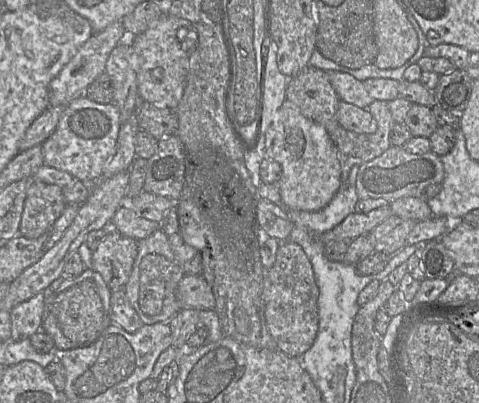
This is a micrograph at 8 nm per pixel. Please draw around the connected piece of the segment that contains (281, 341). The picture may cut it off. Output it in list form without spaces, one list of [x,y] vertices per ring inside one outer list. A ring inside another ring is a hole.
[[[287,241],[281,242],[279,249],[277,251],[277,254],[276,254],[275,263],[268,270],[266,270],[264,268],[263,302],[264,302],[264,315],[265,315],[265,321],[266,321],[267,328],[268,328],[271,336],[273,337],[274,341],[276,342],[279,350],[282,351],[283,353],[285,353],[286,355],[288,355],[290,357],[299,358],[307,350],[309,350],[310,347],[313,345],[313,343],[316,339],[317,333],[318,333],[318,328],[319,328],[318,297],[319,297],[319,289],[318,289],[318,286],[316,284],[312,264],[309,261],[304,250],[301,248],[300,245],[298,245],[296,243],[287,242]]]

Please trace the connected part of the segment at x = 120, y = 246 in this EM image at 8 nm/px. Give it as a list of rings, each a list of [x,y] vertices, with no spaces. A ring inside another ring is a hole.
[[[108,228],[102,242],[92,253],[92,267],[95,272],[99,273],[110,290],[123,289],[127,283],[138,253],[138,241],[123,236],[118,231]]]

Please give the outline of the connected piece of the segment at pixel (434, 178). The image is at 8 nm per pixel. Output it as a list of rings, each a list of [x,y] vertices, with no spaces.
[[[390,146],[382,155],[362,164],[356,178],[359,200],[383,198],[389,203],[403,197],[422,197],[424,189],[431,184],[442,184],[445,170],[441,157],[432,151],[411,154],[403,147]]]

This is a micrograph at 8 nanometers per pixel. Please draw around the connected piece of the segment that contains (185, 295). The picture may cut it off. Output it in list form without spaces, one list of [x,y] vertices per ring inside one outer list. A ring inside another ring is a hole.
[[[201,274],[183,277],[178,284],[177,300],[182,309],[215,311],[212,288]]]

